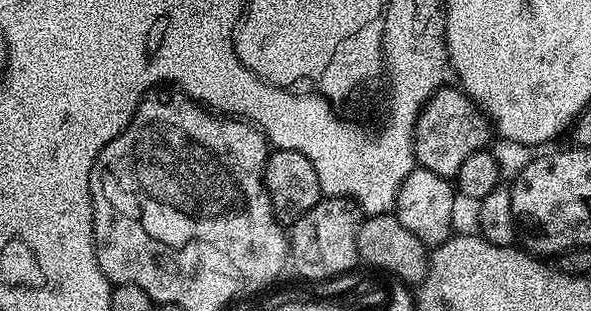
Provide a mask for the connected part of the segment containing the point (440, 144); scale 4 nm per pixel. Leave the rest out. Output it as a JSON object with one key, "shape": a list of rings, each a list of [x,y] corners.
{"shape":[[[457,86],[449,87],[438,88],[437,93],[422,106],[421,113],[417,115],[417,121],[413,127],[413,159],[422,168],[446,178],[453,178],[456,177],[459,166],[463,166],[463,162],[467,158],[471,158],[471,154],[490,147],[491,125],[488,116],[481,111],[481,107],[466,92],[461,91]]]}

